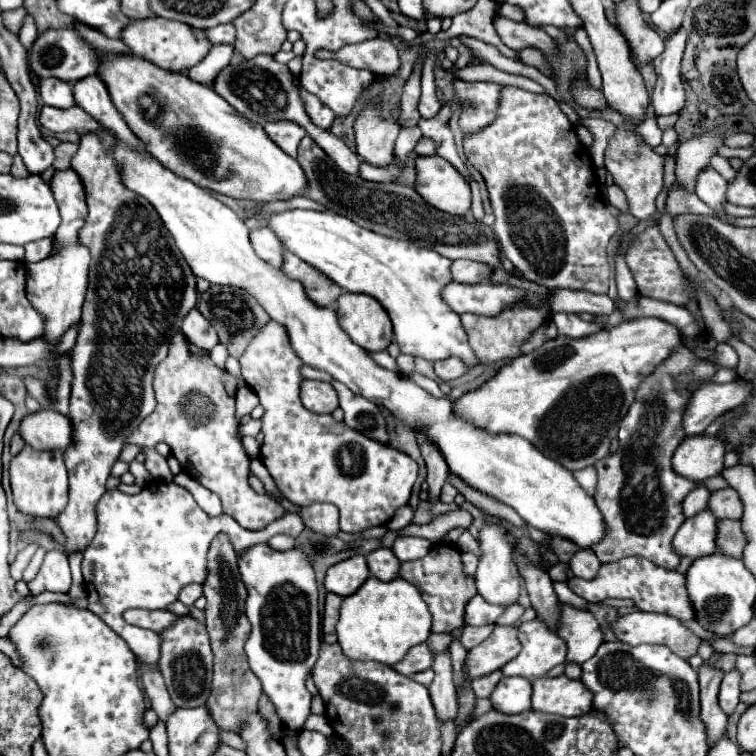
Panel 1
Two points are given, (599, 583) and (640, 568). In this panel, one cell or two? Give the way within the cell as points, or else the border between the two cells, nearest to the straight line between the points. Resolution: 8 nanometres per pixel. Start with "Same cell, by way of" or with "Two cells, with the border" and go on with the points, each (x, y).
Same cell, by way of (632, 581)

